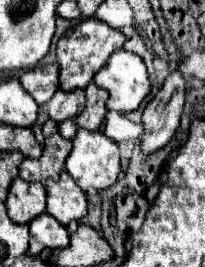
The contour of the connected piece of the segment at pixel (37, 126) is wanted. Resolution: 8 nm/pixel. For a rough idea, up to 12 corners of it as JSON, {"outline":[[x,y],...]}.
{"outline":[[82,89],[58,91],[40,105],[32,127],[42,143],[42,125],[48,119],[62,123],[76,117],[86,105]]}

